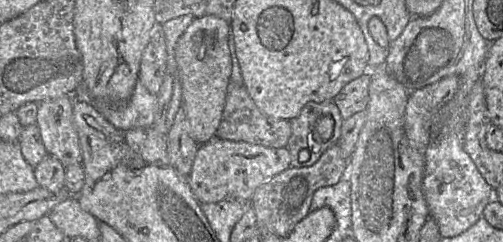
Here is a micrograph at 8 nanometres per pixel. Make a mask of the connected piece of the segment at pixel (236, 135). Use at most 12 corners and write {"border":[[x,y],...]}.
{"border":[[230,81],[216,136],[286,147],[292,123],[265,115]]}

